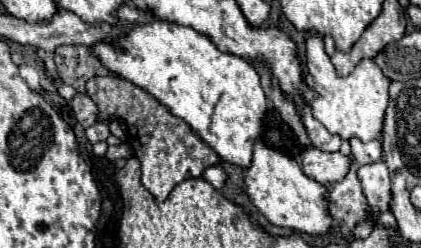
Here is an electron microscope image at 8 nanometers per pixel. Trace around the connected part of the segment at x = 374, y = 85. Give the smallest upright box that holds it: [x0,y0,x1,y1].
[305,34,391,142]

